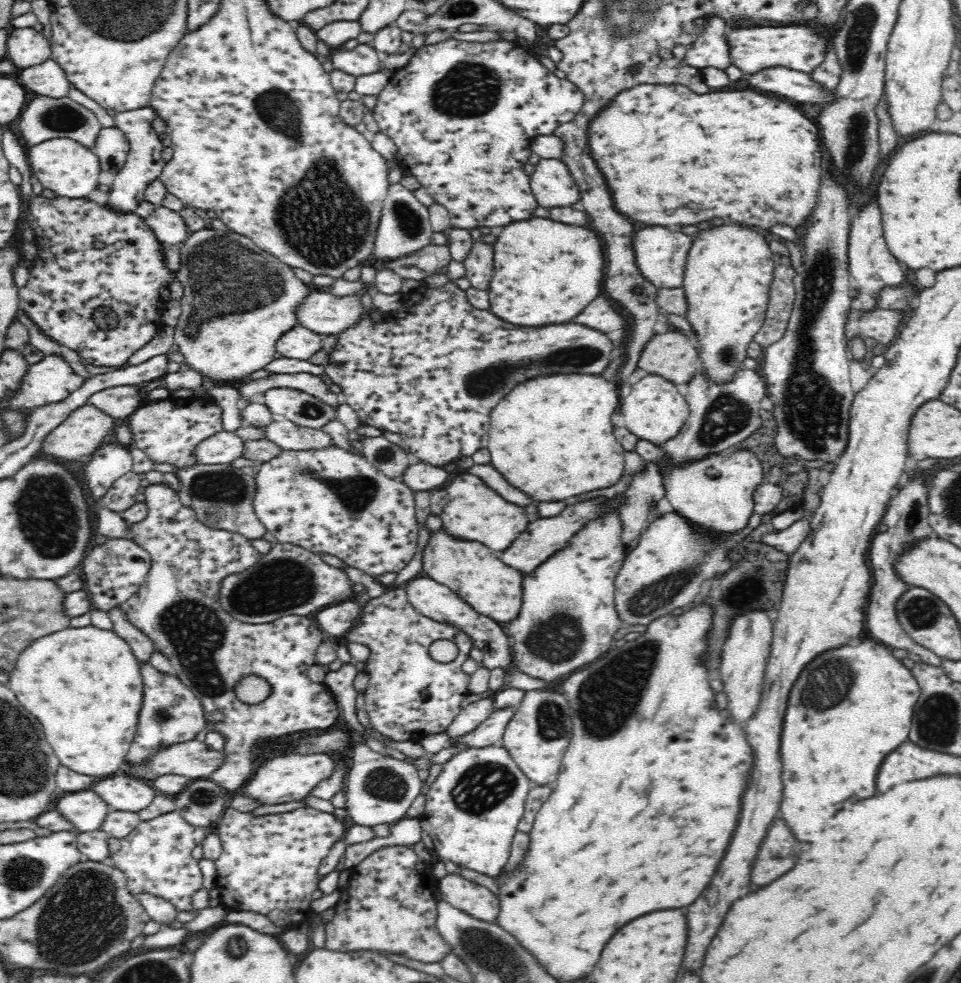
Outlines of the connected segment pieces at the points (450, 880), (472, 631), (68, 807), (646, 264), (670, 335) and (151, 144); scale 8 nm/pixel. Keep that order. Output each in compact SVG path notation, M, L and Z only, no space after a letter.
M447 874L437 882L444 901L484 922L496 923L500 914L500 899L486 886L474 883L458 874Z
M423 573L403 586L408 595L408 601L414 608L424 616L439 622L455 626L458 630L465 632L473 644L481 649L485 656L486 667L490 670L494 668L509 668L513 666L513 653L508 643L508 636L504 633L504 628L494 622L488 616L482 616L474 610L464 599L454 593L450 588L438 584L438 582L424 576Z
M91 788L74 793L59 792L51 809L62 813L72 823L72 830L80 833L100 829L110 811L108 803Z
M652 226L652 228L640 230L636 236L632 236L632 240L634 240L632 248L636 255L636 265L648 281L658 289L682 287L686 258L688 258L688 250L692 246L690 236L676 232L676 230L672 232L670 228L664 228L664 226Z
M673 328L665 333L652 336L650 342L644 346L644 350L640 352L640 362L638 362L638 367L642 370L646 370L649 374L663 376L674 384L690 382L699 365L699 355L694 342L689 340L689 336L682 335L682 333L674 331Z
M148 106L134 111L125 111L117 113L114 116L115 126L122 129L122 132L128 137L130 150L126 162L121 170L116 174L114 182L110 187L109 199L106 203L108 207L124 213L134 213L139 202L145 200L144 191L152 181L159 179L162 175L165 161L162 159L162 150L164 146L160 142L152 122L158 118L158 113Z

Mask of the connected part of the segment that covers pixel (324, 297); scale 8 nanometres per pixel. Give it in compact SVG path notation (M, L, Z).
M324 291L310 292L296 308L299 325L314 332L340 334L365 316L360 295L338 297Z

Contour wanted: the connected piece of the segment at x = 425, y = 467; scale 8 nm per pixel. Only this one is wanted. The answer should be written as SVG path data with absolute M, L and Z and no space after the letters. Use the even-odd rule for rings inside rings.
M417 463L404 470L403 482L414 492L440 489L448 482L450 472L444 467L428 463Z

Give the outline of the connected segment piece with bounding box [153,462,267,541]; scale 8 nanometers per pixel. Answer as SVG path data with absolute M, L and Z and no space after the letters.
M164 462L164 464L154 463L153 469L161 473L175 473L181 488L192 497L191 507L196 511L198 520L210 529L234 532L249 541L262 539L267 533L264 524L254 512L254 492L256 492L254 476L242 473L240 467L232 467L231 463L204 463L190 468L175 468Z

